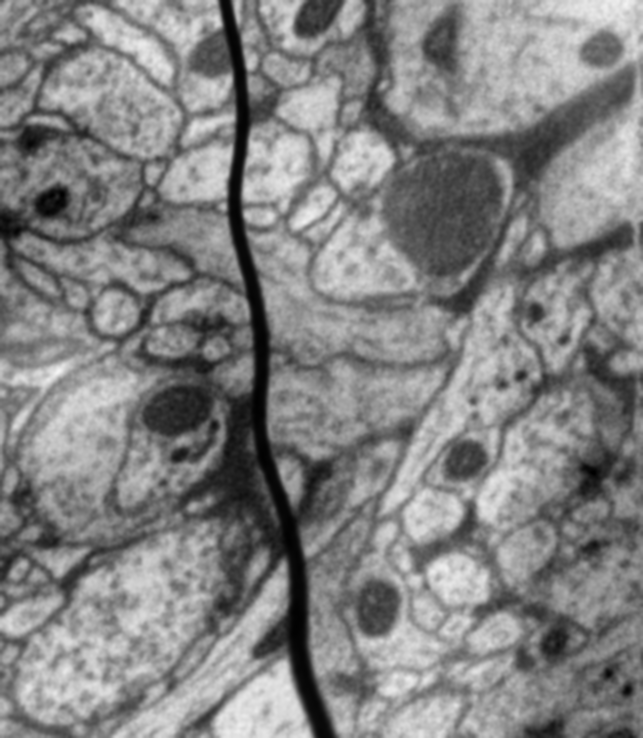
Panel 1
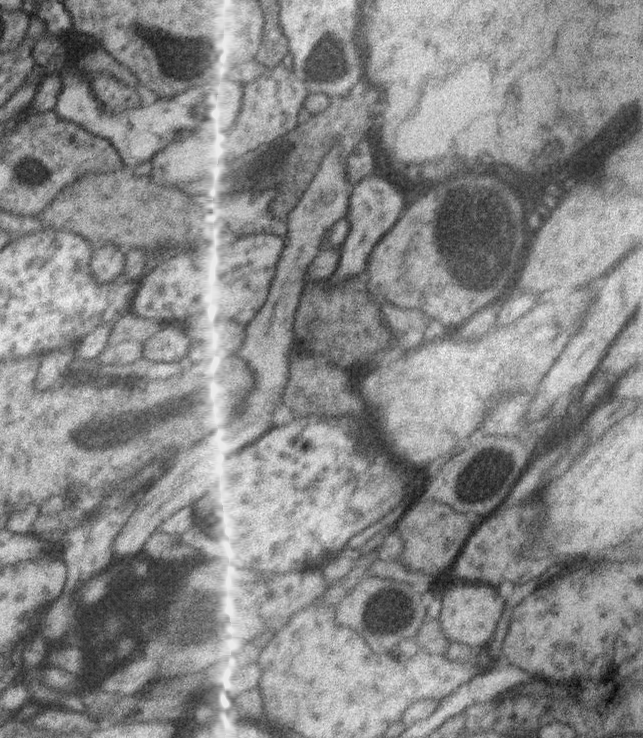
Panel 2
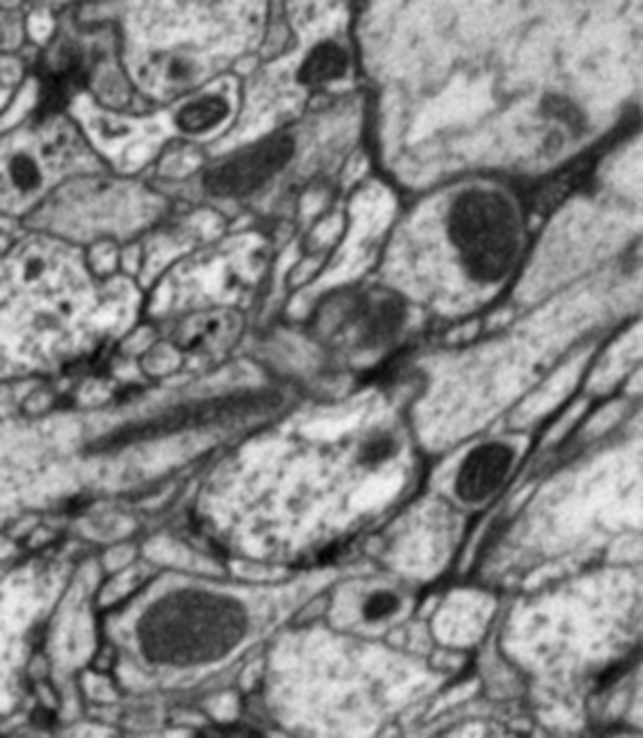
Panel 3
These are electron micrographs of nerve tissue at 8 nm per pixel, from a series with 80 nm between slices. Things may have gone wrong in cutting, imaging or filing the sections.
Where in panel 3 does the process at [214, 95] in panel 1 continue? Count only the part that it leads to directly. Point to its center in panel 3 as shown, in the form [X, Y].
[174, 37]

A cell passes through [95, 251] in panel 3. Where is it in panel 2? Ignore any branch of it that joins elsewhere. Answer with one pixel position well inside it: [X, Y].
[105, 265]

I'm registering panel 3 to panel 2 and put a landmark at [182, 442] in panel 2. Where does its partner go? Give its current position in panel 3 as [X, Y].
[181, 450]

